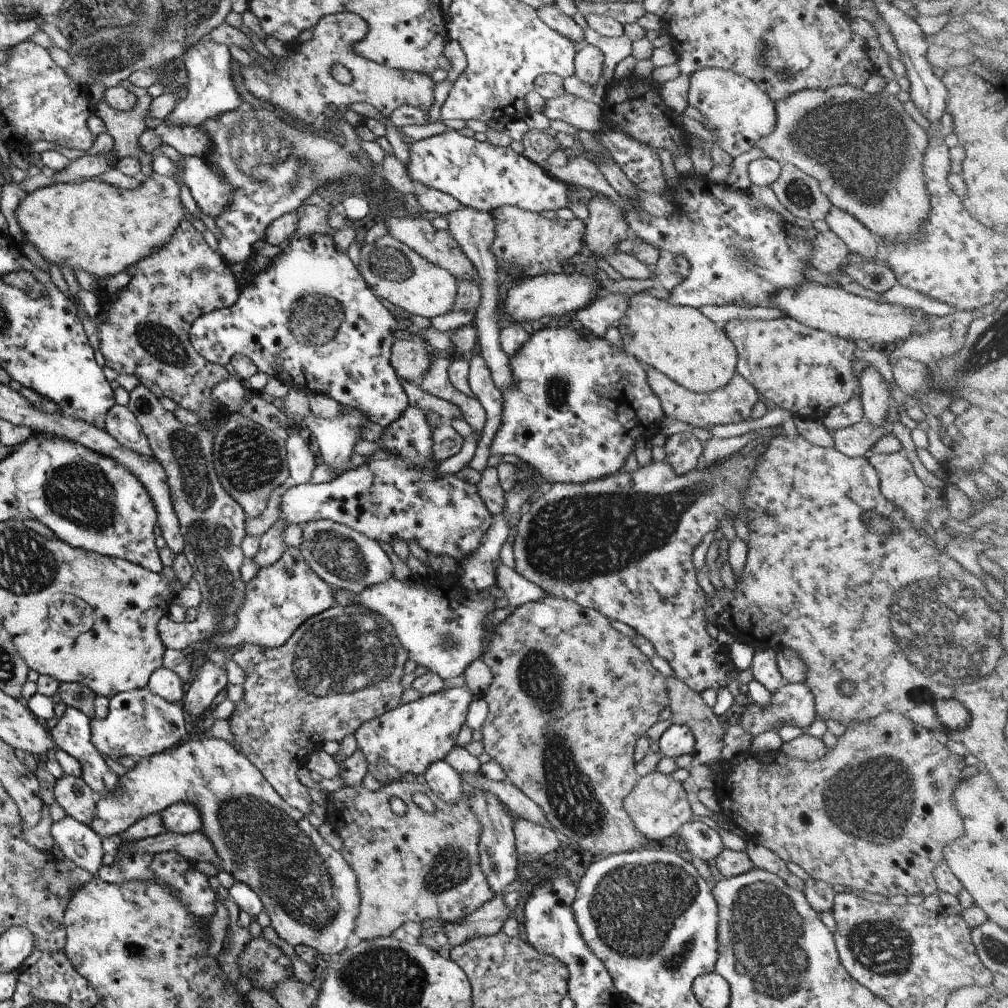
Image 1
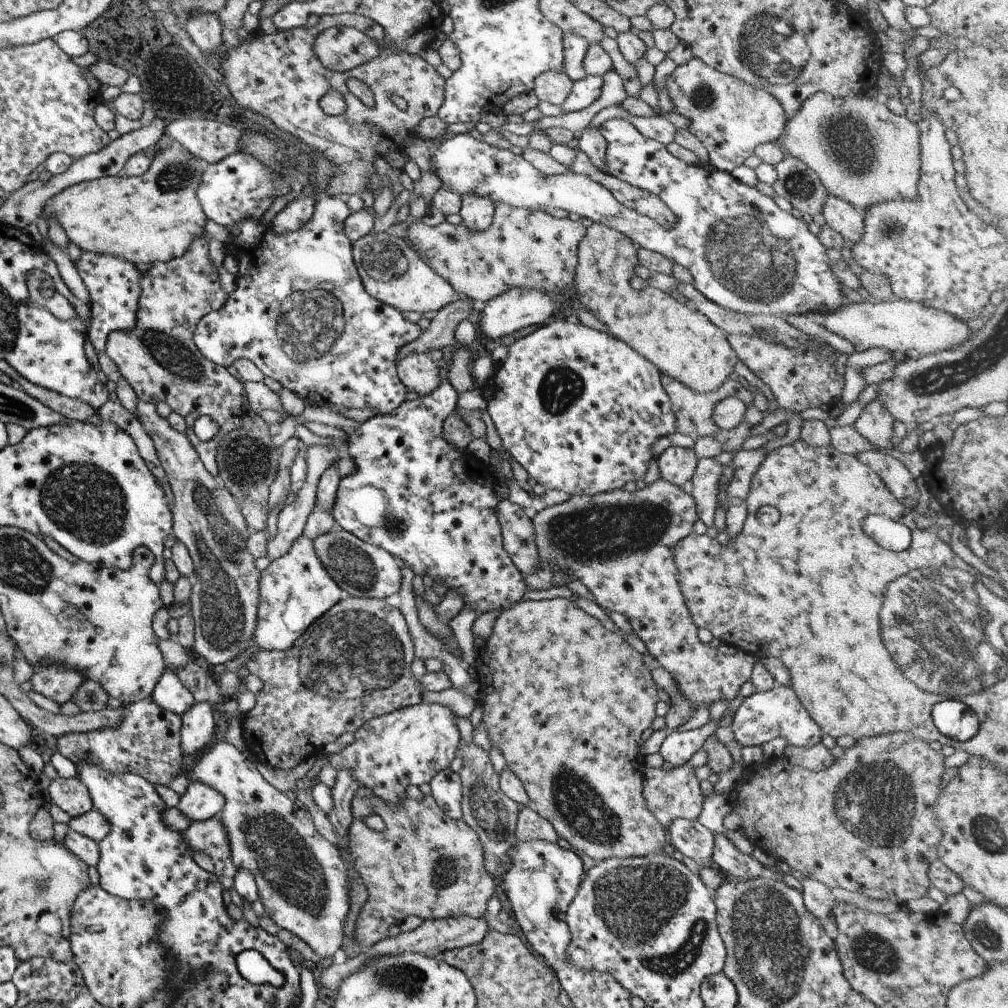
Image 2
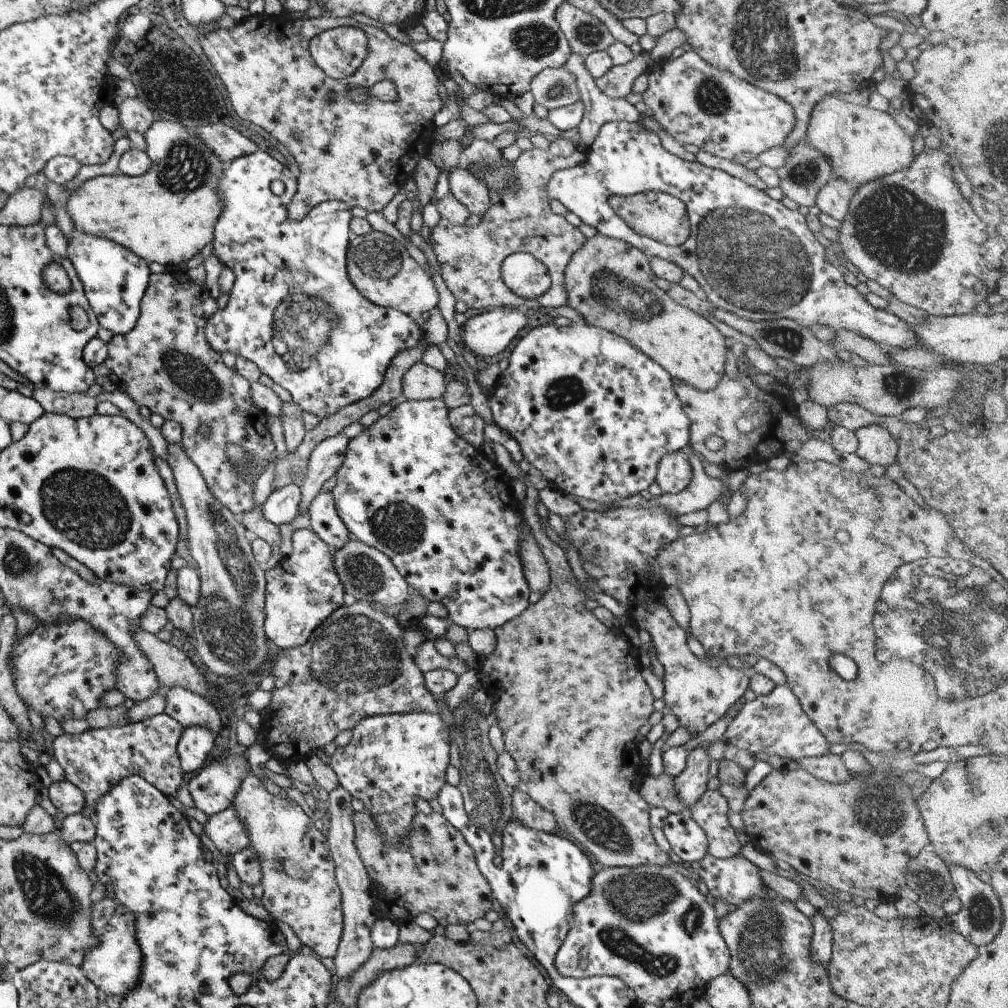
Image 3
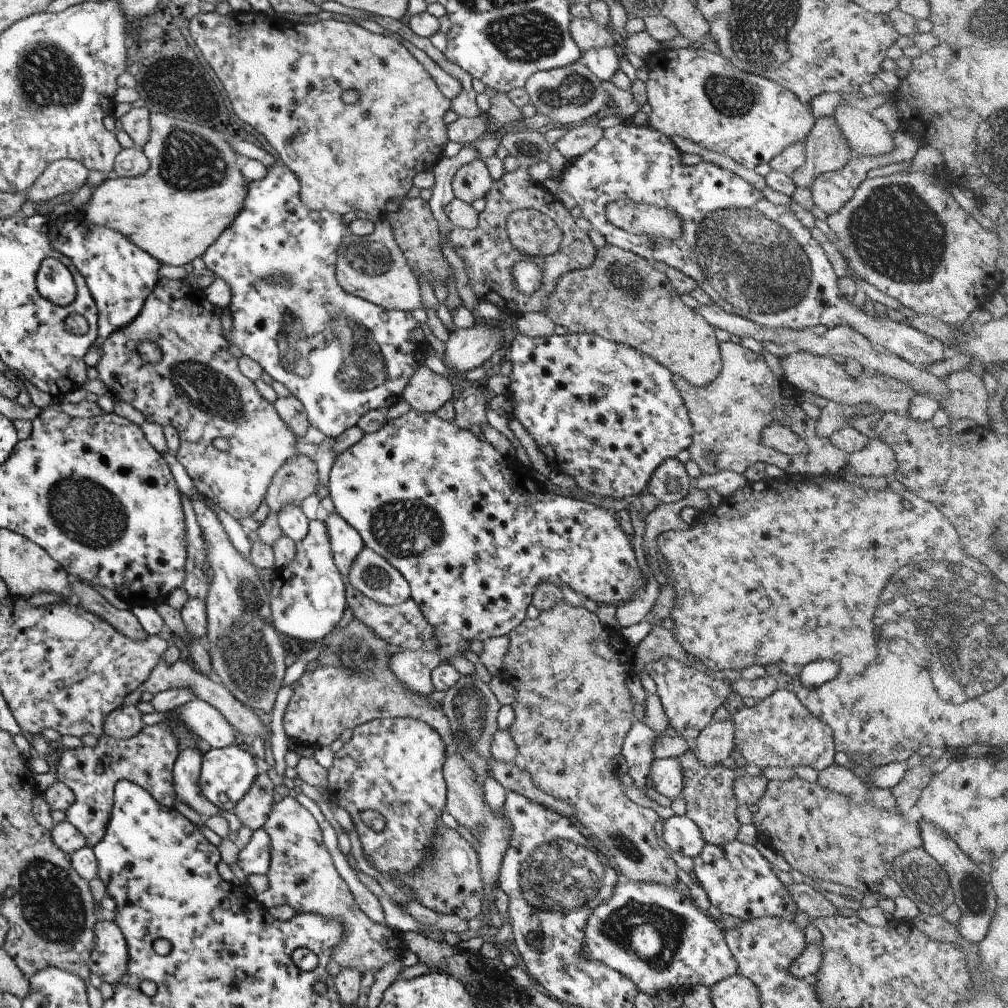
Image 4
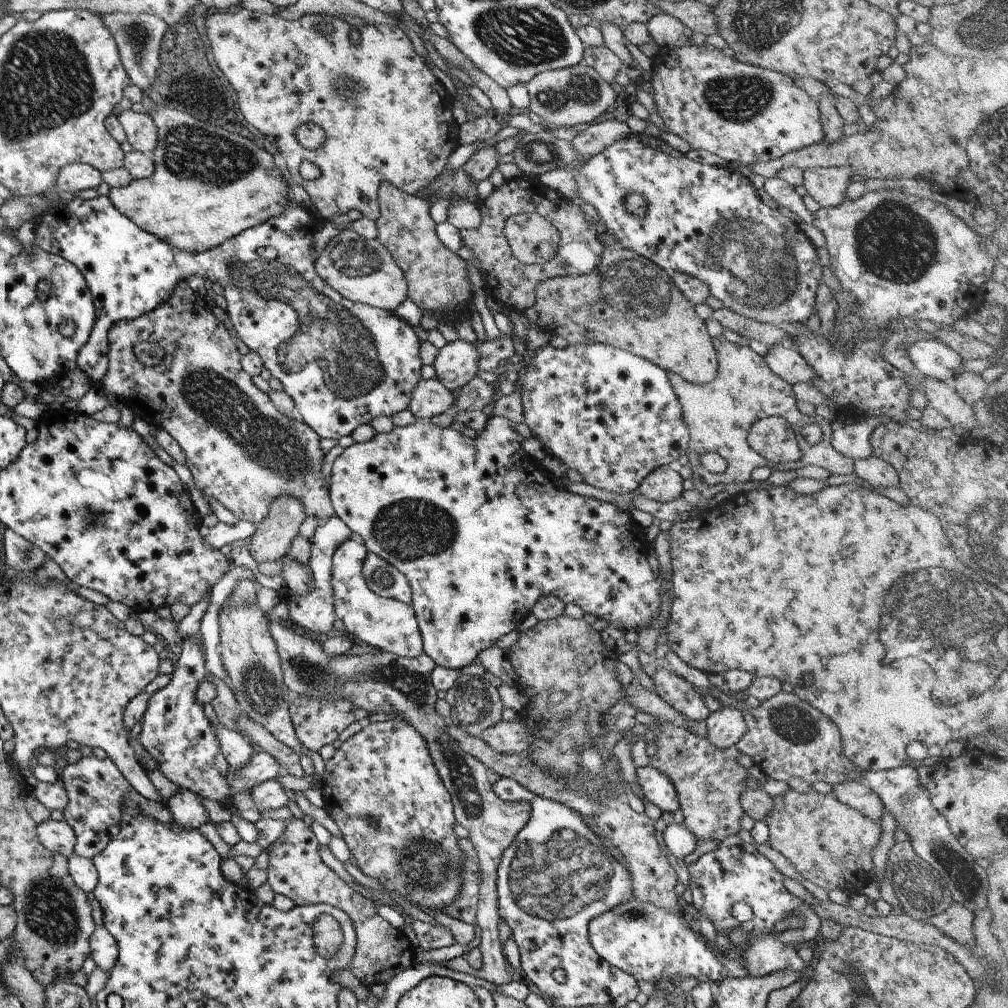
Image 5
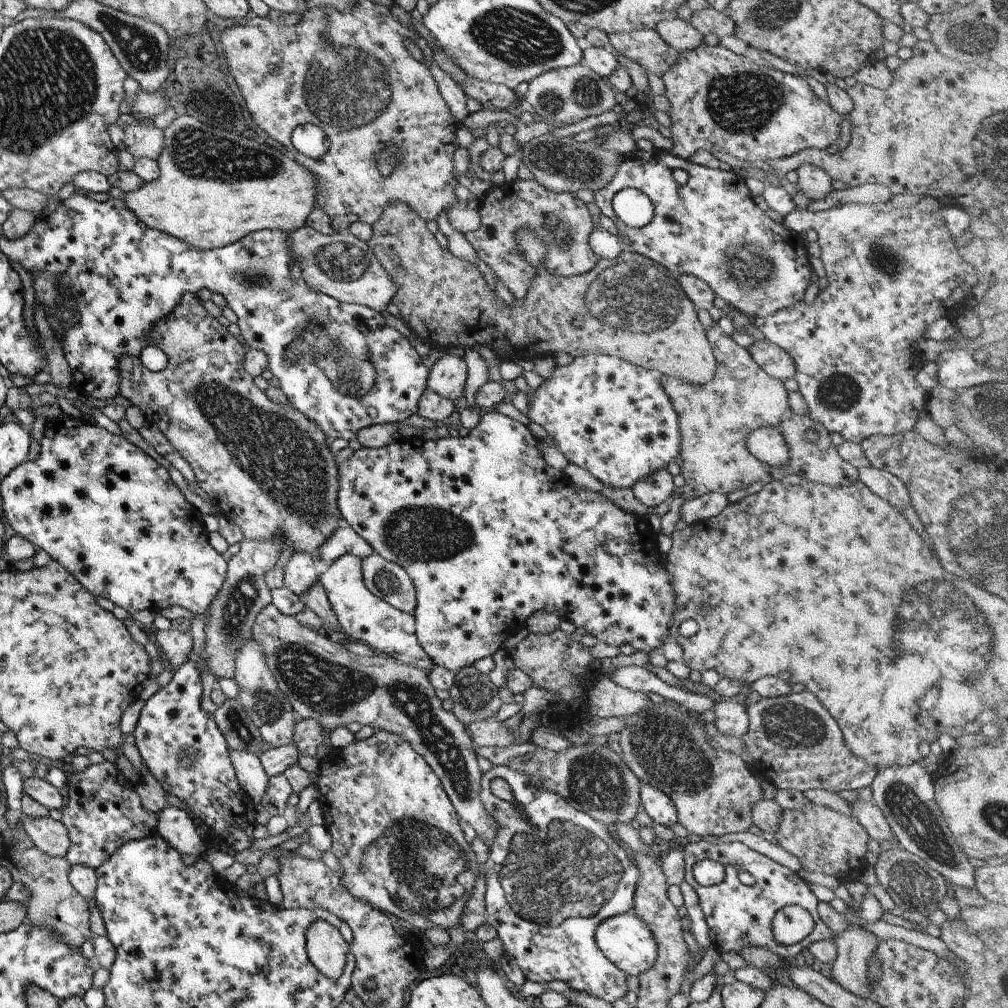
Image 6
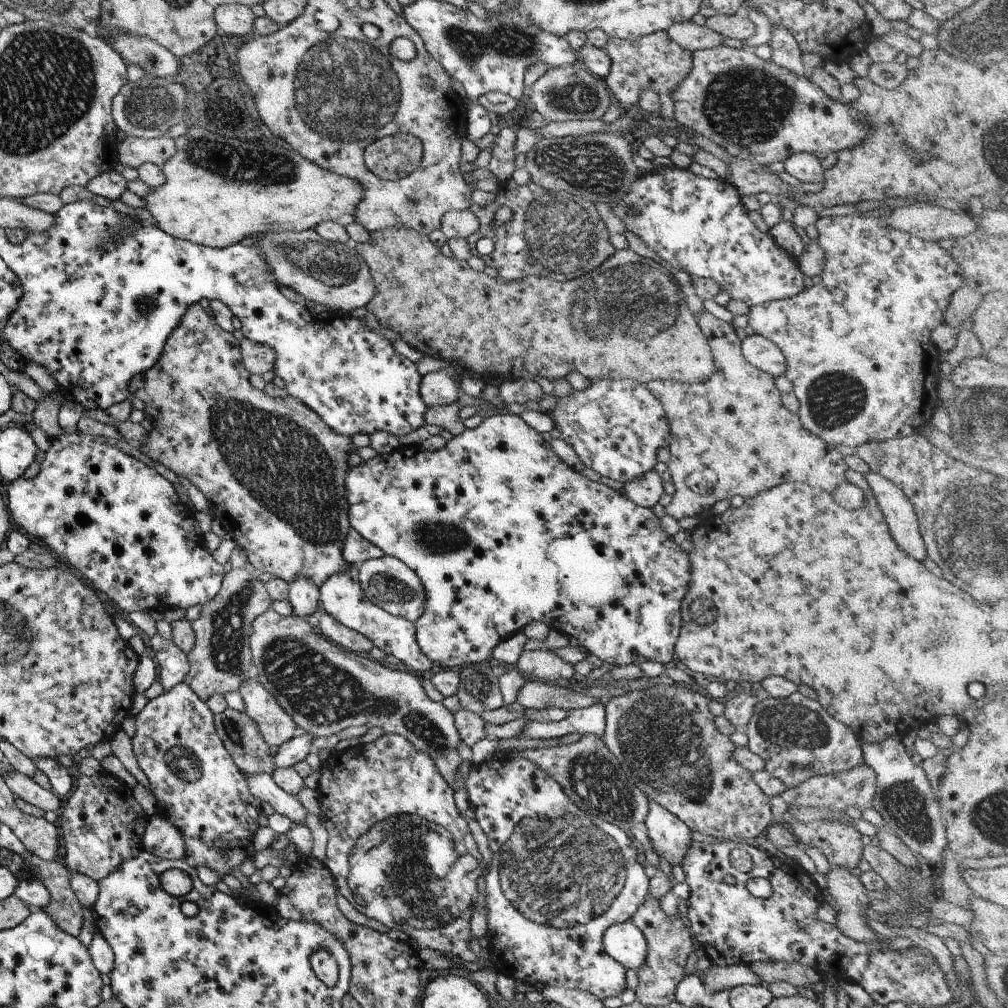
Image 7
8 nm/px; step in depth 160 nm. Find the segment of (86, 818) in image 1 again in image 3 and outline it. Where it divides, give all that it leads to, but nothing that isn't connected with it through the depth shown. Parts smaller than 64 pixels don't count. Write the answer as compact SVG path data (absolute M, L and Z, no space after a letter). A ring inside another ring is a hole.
M65 779L52 782L44 792L43 801L51 810L66 816L79 813L84 805L83 793Z

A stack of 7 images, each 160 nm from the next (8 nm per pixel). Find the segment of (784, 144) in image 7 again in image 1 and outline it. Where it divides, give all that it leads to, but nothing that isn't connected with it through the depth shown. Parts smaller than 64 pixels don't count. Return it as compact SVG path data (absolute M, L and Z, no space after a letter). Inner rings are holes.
M701 68L689 77L688 104L701 114L701 125L715 136L715 144L737 157L754 147L753 142L773 132L775 112L771 101L745 75L719 68Z

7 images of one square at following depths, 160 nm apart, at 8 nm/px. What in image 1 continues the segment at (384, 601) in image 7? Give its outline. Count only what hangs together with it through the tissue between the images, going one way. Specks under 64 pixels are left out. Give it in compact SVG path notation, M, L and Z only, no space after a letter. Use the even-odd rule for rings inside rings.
M329 519L309 521L302 525L302 543L298 546L307 566L323 582L350 593L384 583L392 577L393 566L377 541Z

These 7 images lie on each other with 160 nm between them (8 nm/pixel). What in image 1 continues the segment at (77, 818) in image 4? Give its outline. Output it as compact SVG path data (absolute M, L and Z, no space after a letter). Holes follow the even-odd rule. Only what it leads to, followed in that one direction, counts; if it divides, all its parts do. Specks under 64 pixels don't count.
M133 689L113 695L108 700L108 714L101 720L90 720L90 741L103 756L117 761L121 756L148 759L151 755L168 751L185 738L185 720L179 703L170 703L149 689Z

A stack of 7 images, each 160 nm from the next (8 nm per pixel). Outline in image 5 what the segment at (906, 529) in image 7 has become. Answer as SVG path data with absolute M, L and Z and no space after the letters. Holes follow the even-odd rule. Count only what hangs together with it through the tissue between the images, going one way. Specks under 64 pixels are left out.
M869 456L866 459L855 459L852 463L856 476L873 489L899 487L898 473L882 458Z

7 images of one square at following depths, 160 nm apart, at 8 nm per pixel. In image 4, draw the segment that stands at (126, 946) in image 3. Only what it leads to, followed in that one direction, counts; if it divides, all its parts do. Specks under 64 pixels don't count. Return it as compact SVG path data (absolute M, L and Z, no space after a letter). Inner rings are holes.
M113 921L94 924L88 969L102 981L116 983L126 969L127 949L122 932Z

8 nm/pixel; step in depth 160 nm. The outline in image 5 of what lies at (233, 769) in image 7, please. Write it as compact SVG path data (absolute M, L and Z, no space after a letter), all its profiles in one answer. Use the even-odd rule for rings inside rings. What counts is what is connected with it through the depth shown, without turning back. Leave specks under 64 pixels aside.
M194 637L183 639L169 682L154 692L146 703L137 740L156 762L157 770L176 787L190 790L201 799L228 803L232 795L226 779L229 766L217 742L214 726L195 696L198 684L207 678L200 648L201 644Z

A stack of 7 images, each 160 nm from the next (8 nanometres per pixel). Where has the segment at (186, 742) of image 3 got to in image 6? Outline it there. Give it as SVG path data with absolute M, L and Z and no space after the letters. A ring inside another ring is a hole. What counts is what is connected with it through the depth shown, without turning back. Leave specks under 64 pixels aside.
M166 806L156 815L155 834L181 856L200 858L201 852L205 850L203 840L197 835L192 818L183 809Z

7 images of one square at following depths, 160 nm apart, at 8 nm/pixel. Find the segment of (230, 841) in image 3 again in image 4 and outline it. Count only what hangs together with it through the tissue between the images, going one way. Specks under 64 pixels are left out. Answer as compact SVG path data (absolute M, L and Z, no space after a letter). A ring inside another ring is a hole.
M265 773L255 777L249 790L232 810L241 825L248 826L253 831L262 826L274 803L273 787Z

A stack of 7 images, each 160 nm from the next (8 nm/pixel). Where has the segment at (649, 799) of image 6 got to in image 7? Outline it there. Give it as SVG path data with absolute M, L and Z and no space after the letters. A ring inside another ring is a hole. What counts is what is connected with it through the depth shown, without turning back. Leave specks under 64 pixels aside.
M648 800L648 811L641 827L658 858L663 858L671 866L681 866L686 850L692 843L686 824L656 802Z

